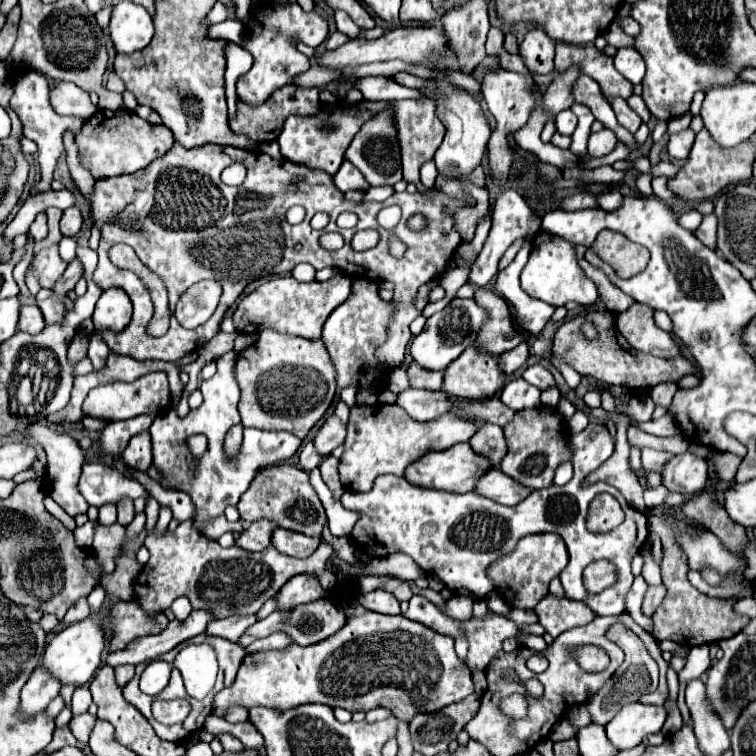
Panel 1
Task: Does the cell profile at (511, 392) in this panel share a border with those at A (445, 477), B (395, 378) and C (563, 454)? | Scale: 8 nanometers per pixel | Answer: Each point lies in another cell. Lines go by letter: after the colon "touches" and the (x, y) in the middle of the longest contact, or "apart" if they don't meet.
A: apart
B: apart
C: touches (528, 408)

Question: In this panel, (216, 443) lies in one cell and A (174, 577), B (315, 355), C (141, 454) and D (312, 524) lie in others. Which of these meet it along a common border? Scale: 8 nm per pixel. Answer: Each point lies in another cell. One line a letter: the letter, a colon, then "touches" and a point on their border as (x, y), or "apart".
A: touches (194, 528)
B: touches (239, 389)
C: touches (151, 446)
D: touches (256, 474)

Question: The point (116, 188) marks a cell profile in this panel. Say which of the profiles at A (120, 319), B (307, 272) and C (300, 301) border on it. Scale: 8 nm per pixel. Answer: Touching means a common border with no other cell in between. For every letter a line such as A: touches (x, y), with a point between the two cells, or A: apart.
A: touches (125, 294)
B: touches (304, 262)
C: touches (345, 274)

